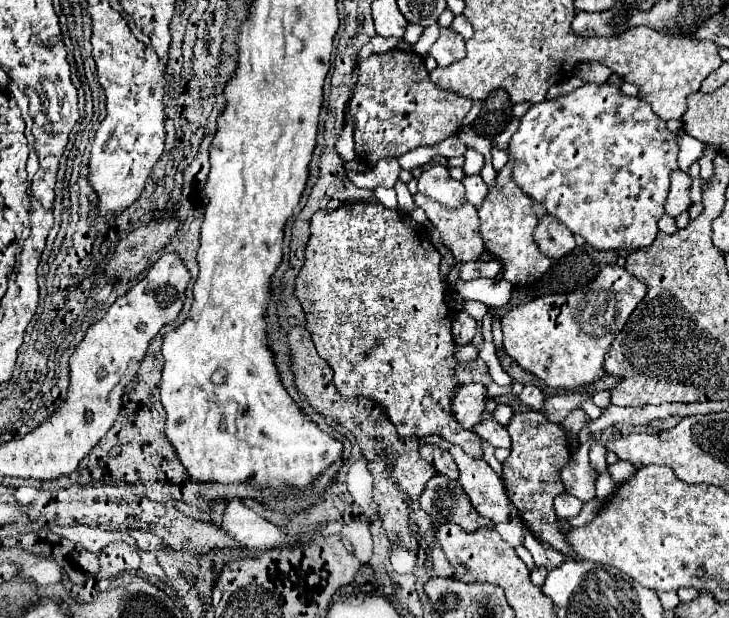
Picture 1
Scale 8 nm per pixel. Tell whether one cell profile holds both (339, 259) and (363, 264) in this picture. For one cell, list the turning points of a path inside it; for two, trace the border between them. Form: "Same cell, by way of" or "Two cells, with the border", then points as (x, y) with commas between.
Same cell, by way of (351, 263)

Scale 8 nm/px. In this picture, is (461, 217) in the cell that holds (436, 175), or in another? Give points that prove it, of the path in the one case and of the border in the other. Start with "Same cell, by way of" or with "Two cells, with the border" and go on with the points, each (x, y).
Two cells, with the border (417, 191), (420, 194), (424, 194), (424, 196), (433, 198), (446, 208), (460, 208), (465, 202)

